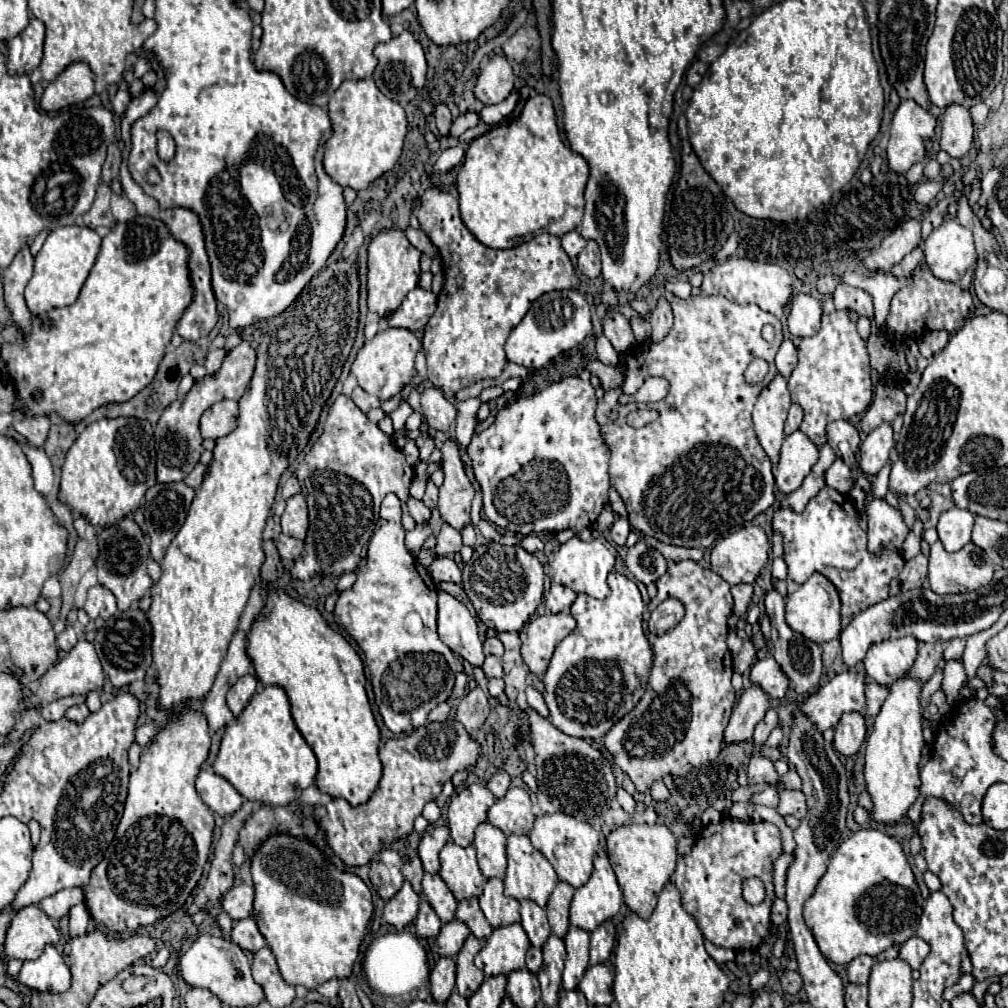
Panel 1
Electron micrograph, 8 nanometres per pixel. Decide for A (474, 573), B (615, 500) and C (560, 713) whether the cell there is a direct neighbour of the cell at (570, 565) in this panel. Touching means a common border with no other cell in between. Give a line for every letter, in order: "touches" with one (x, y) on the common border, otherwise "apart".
A: touches (545, 572)
B: apart
C: touches (597, 597)

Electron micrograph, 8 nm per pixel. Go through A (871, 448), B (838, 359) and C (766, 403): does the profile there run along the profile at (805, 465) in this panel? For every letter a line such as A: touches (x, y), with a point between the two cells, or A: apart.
A: apart
B: touches (808, 438)
C: touches (779, 451)

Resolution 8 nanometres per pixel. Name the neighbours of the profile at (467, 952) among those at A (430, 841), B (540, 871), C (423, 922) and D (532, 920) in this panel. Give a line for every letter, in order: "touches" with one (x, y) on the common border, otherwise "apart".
A: apart
B: apart
C: apart
D: apart

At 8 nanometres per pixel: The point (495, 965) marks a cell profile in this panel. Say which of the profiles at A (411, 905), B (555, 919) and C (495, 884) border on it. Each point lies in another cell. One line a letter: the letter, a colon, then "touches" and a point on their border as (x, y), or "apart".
A: apart
B: apart
C: touches (507, 925)

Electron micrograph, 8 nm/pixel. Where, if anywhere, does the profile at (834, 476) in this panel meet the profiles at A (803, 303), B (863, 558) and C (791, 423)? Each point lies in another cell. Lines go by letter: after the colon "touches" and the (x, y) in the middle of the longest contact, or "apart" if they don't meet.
A: apart
B: touches (836, 489)
C: apart

